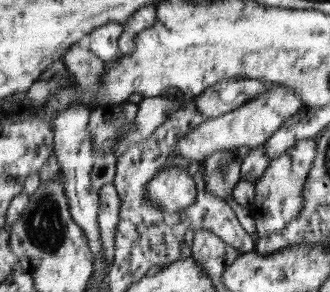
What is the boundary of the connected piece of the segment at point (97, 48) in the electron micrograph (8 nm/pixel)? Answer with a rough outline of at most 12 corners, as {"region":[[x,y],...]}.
{"region":[[115,21],[89,34],[89,50],[107,65],[120,59],[124,24]]}

